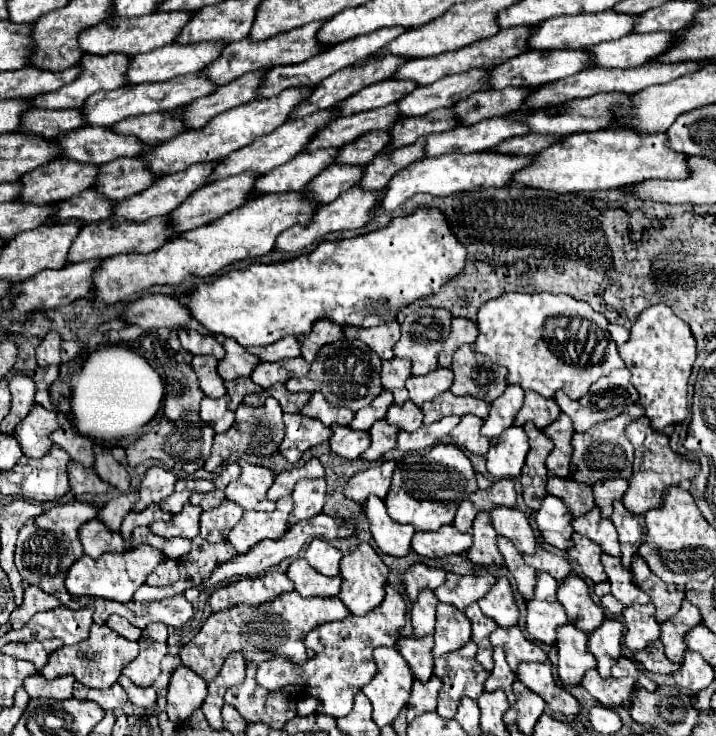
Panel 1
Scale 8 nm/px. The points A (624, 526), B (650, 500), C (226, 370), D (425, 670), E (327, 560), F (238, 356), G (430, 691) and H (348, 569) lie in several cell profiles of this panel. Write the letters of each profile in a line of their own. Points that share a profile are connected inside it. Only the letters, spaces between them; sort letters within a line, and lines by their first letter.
A
B
C F
D
E
G
H

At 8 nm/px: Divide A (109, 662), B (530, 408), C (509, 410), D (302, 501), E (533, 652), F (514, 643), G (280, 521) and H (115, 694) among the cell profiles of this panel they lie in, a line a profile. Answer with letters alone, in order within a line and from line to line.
A
B
C
D
E F
G
H

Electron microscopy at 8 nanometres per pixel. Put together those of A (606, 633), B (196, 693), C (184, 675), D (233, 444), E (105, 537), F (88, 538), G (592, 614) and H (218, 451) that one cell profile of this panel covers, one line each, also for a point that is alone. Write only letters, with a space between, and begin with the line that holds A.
A
B C
D H
E F
G

